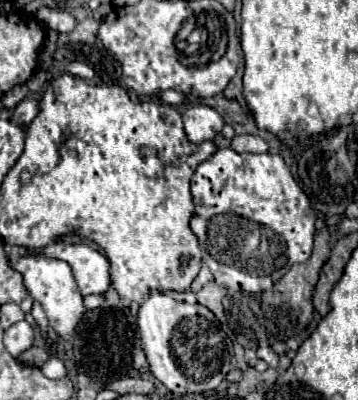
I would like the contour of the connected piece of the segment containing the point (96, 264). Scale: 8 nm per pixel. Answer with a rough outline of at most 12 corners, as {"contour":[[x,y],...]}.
{"contour":[[56,240],[28,256],[70,264],[78,290],[104,294],[108,260],[86,242]]}

